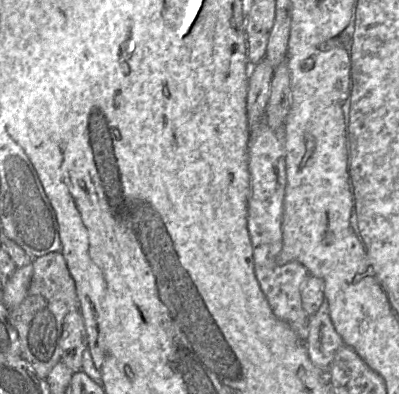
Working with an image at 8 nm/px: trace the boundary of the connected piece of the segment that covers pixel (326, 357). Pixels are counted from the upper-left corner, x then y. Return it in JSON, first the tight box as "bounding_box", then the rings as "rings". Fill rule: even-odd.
{"bounding_box":[305,298,343,369],"rings":[[[325,298],[316,313],[308,318],[305,343],[311,362],[320,369],[328,369],[335,352],[343,345],[330,319],[329,305]]]}

